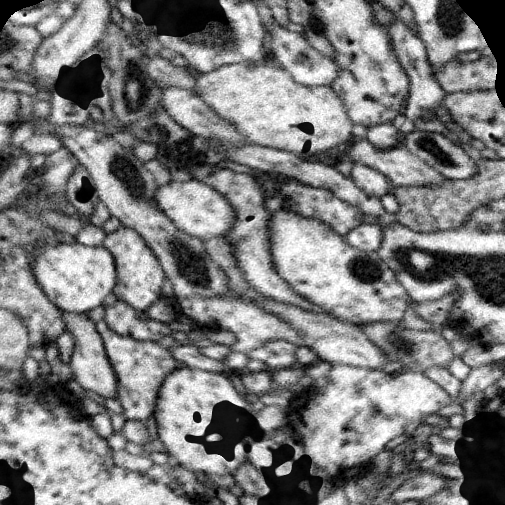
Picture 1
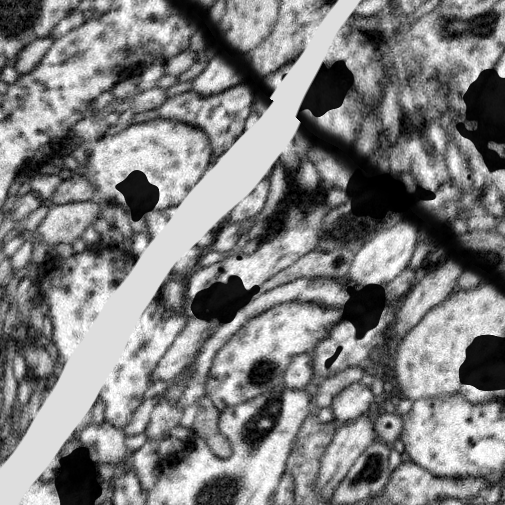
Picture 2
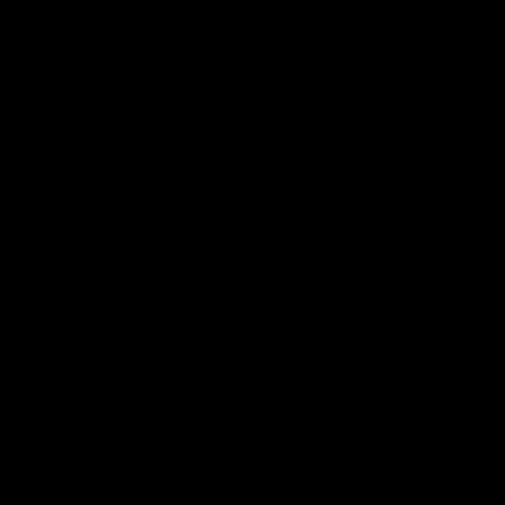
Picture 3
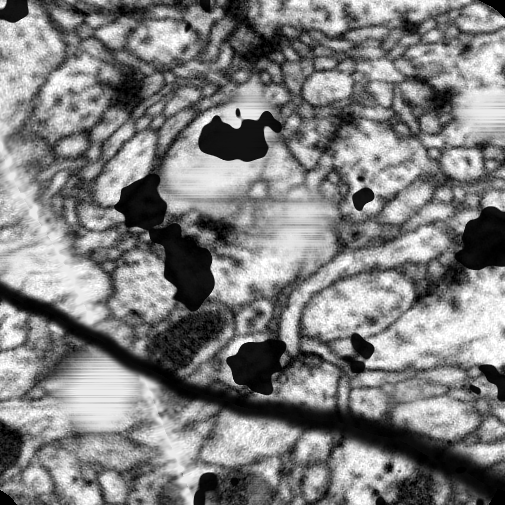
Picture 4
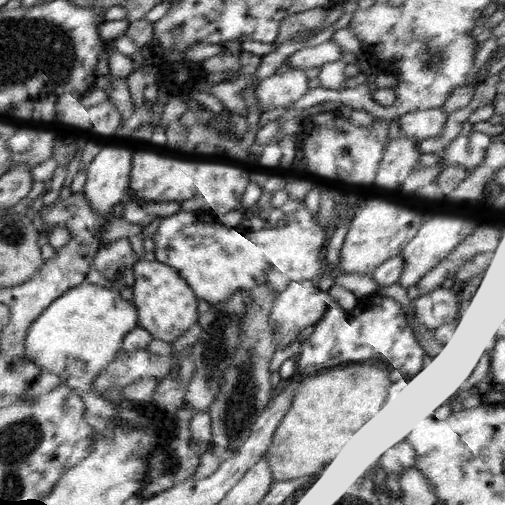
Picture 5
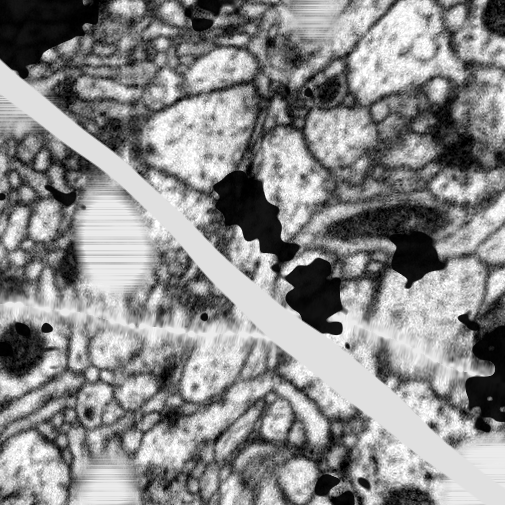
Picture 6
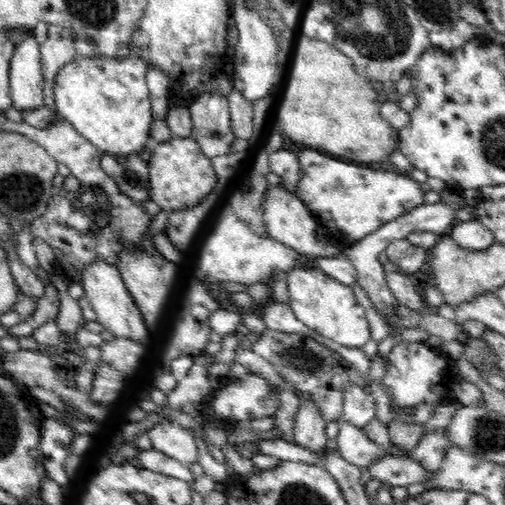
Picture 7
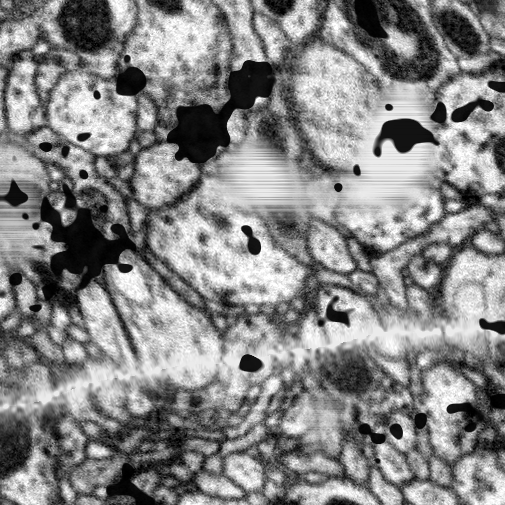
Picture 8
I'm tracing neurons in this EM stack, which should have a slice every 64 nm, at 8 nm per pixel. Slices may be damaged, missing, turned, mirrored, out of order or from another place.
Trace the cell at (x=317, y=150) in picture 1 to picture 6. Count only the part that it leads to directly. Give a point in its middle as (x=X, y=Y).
(x=421, y=308)

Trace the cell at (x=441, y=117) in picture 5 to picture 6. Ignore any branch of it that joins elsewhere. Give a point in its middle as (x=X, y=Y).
(x=79, y=357)

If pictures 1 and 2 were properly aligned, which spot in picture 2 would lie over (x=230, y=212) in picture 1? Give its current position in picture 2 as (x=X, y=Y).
(x=369, y=278)

